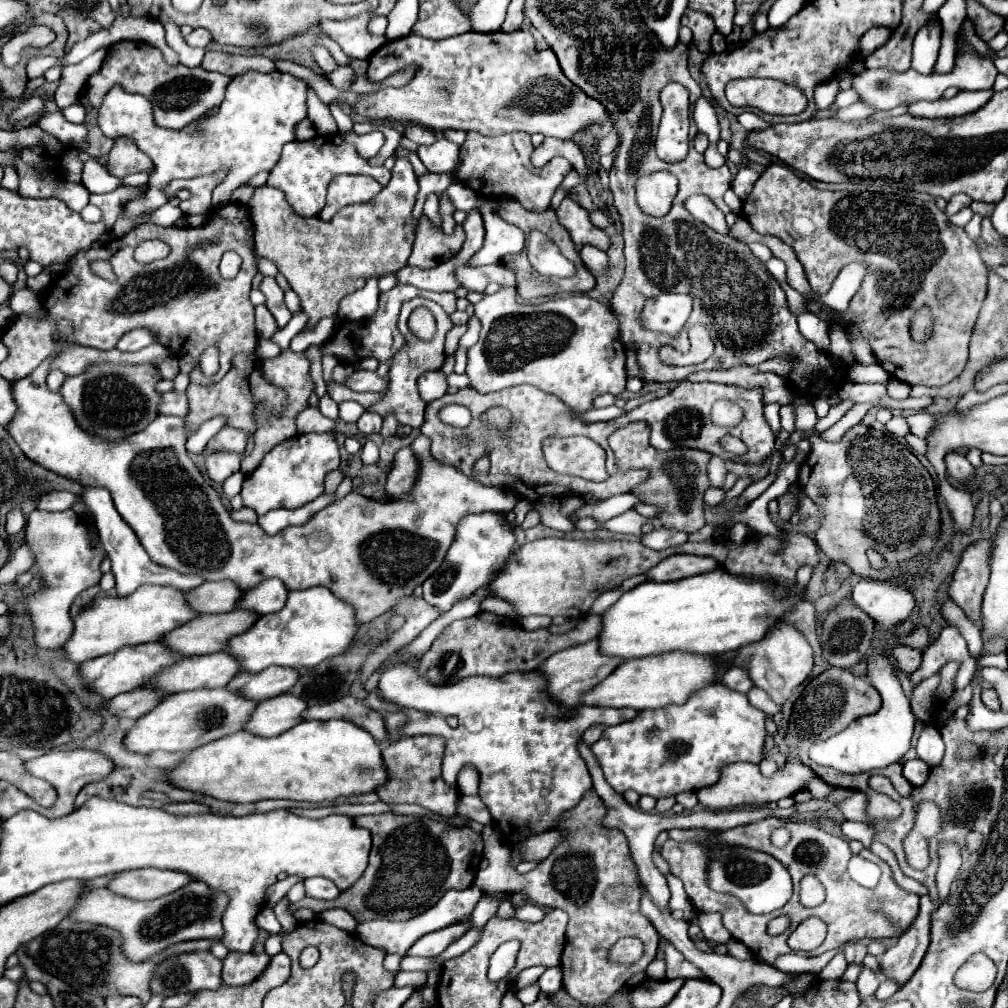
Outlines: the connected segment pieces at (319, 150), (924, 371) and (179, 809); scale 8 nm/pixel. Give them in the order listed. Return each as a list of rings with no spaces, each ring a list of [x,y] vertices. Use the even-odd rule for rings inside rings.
[[[332,134],[316,136],[308,142],[288,142],[282,150],[282,158],[272,168],[266,184],[284,190],[286,200],[292,204],[296,214],[318,216],[318,212],[326,204],[326,188],[330,180],[338,174],[366,174],[376,178],[382,186],[390,182],[390,170],[386,170],[384,166],[370,166],[368,160],[362,158],[350,142],[346,142],[340,134]]]
[[[770,164],[758,178],[750,198],[744,202],[742,214],[744,218],[748,218],[748,222],[758,234],[772,234],[794,248],[816,294],[826,294],[834,278],[846,264],[860,262],[866,266],[866,276],[860,284],[860,290],[854,294],[846,312],[854,314],[862,322],[866,340],[870,340],[872,336],[872,352],[878,360],[886,360],[880,362],[880,366],[888,374],[910,386],[944,386],[964,370],[964,364],[968,362],[970,332],[986,298],[988,268],[980,258],[976,242],[968,238],[964,228],[950,224],[948,216],[942,210],[938,210],[934,200],[852,190],[826,192],[814,188],[808,180],[800,178],[786,164]],[[942,280],[954,282],[954,292],[950,298],[938,302],[936,290]],[[924,306],[932,310],[934,330],[928,340],[916,342],[910,336],[910,318],[916,310]]]
[[[176,802],[176,804],[166,804],[162,810],[172,812],[172,814],[200,814],[200,812],[210,812],[208,806],[196,804],[196,802]]]

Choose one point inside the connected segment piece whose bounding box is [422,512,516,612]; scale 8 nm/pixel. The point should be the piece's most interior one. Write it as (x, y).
(483, 544)

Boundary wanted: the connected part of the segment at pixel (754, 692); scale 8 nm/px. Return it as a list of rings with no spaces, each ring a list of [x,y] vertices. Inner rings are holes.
[[[756,686],[748,692],[748,700],[750,700],[750,704],[752,704],[752,706],[756,706],[756,708],[764,710],[764,712],[766,712],[766,714],[770,714],[770,716],[774,716],[774,714],[778,714],[778,712],[782,710],[778,704],[774,704],[774,702],[772,702],[772,698],[770,698],[762,688],[756,688]]]

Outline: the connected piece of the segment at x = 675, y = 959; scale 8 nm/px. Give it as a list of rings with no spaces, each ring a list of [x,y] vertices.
[[[666,942],[664,952],[666,952],[666,956],[664,956],[666,978],[684,978],[684,980],[686,978],[704,978],[704,974],[694,964],[684,960],[684,956],[670,942]]]

